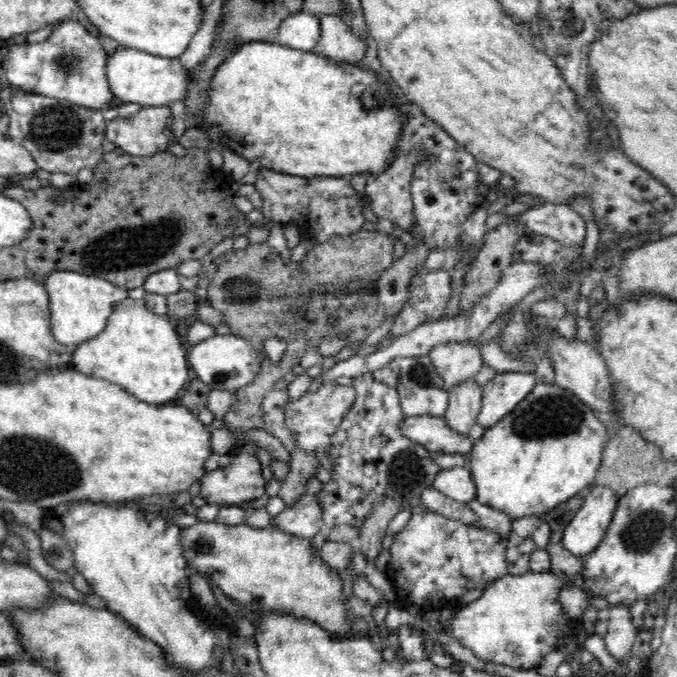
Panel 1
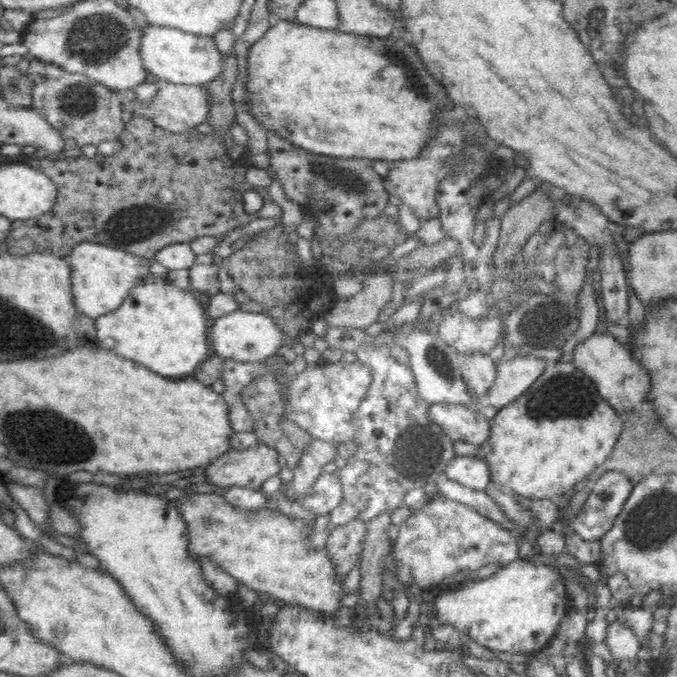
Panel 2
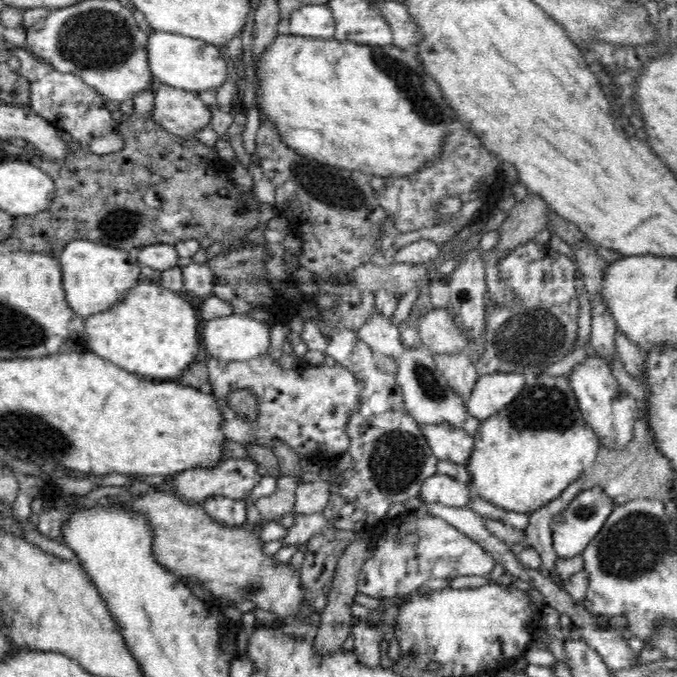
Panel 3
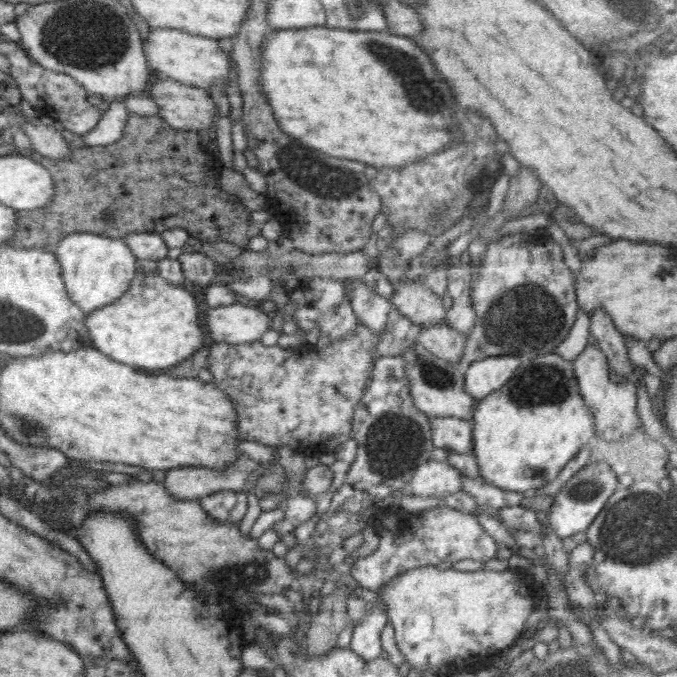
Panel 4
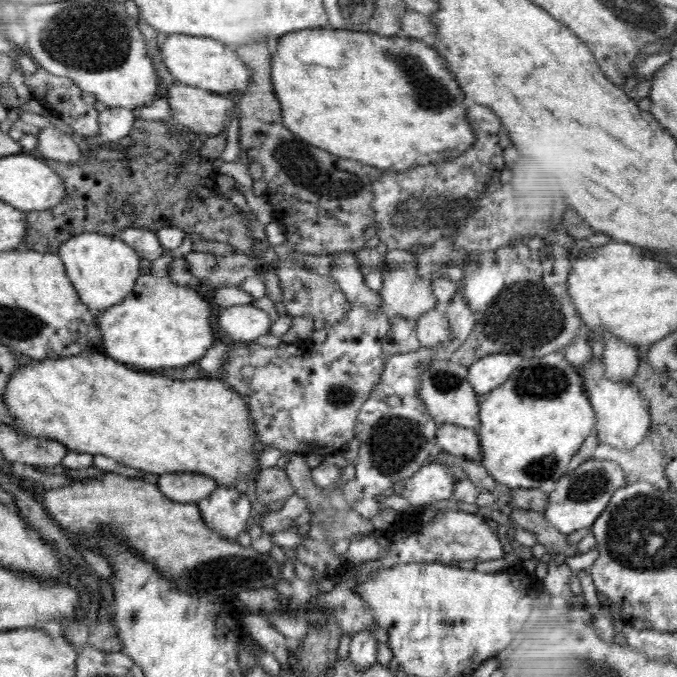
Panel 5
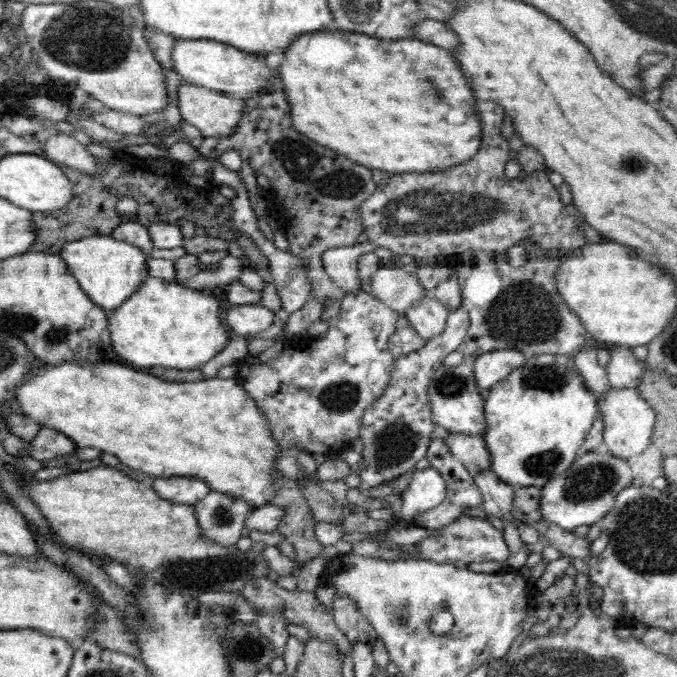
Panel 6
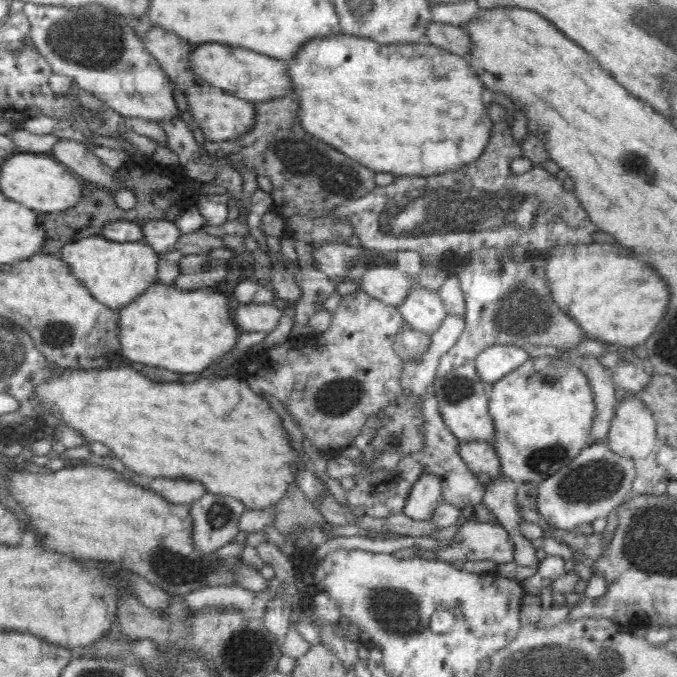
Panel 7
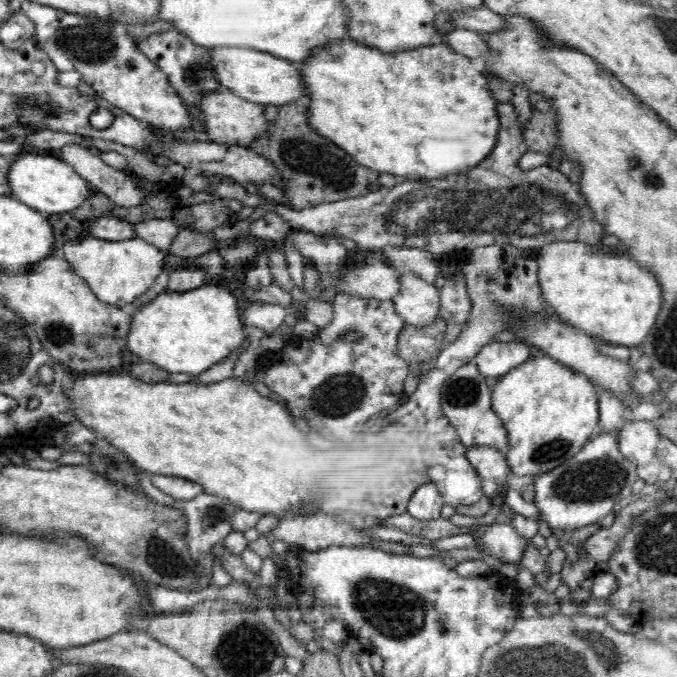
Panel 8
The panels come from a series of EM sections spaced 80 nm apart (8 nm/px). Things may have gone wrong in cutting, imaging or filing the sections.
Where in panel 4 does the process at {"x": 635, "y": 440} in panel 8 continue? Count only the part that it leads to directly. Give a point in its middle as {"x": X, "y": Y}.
{"x": 614, "y": 406}

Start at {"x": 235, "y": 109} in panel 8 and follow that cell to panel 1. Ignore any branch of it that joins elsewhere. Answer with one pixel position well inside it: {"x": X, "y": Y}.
{"x": 144, "y": 134}

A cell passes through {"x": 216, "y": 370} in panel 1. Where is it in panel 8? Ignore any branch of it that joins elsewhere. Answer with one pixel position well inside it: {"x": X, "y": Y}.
{"x": 267, "y": 317}

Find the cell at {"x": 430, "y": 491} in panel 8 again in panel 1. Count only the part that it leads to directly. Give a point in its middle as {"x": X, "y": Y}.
{"x": 457, "y": 483}

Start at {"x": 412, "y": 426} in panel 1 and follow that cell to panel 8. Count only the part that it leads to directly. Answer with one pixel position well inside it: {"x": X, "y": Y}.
{"x": 492, "y": 465}

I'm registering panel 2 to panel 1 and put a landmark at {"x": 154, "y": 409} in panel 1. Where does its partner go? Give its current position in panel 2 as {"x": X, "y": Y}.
{"x": 167, "y": 384}

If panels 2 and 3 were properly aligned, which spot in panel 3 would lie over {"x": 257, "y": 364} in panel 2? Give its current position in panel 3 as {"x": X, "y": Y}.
{"x": 239, "y": 370}

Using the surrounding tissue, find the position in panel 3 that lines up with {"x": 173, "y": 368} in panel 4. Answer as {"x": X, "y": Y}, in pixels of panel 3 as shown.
{"x": 178, "y": 377}

